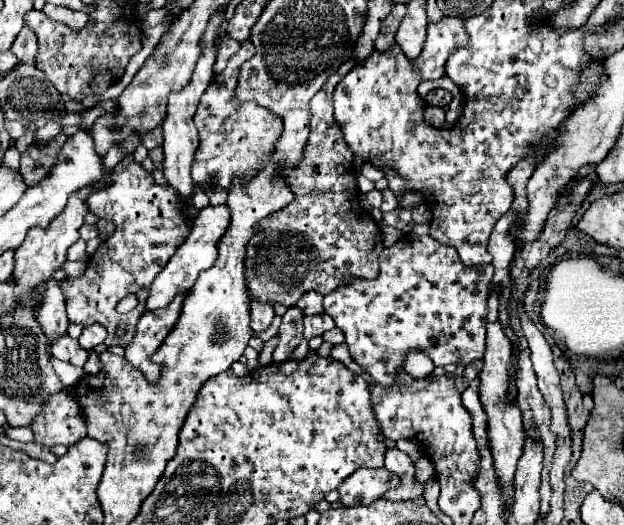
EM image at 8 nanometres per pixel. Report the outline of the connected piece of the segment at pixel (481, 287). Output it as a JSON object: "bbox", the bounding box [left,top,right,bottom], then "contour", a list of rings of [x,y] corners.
{"bbox":[323,234,493,388],"contour":[[[405,234],[393,246],[385,248],[379,256],[379,276],[375,280],[349,282],[341,290],[333,290],[323,298],[325,312],[335,320],[335,326],[345,334],[345,344],[349,346],[351,358],[383,388],[393,386],[397,374],[401,372],[405,358],[411,350],[425,352],[435,366],[447,364],[471,364],[485,354],[485,318],[487,318],[487,298],[489,284],[493,278],[493,266],[485,264],[481,268],[467,268],[461,264],[457,252],[451,246],[439,244],[431,236]]]}

